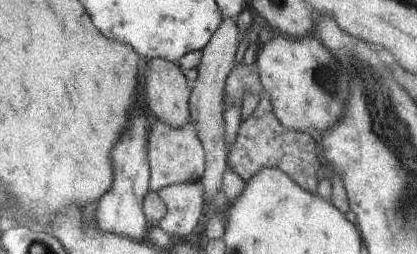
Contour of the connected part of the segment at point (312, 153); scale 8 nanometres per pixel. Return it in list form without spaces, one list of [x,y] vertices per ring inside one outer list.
[[[262,97],[257,107],[239,123],[237,139],[231,143],[227,163],[245,182],[262,168],[281,169],[292,181],[307,192],[318,194],[318,169],[322,168],[320,145],[306,132],[296,132],[282,125],[273,112],[271,101]]]

